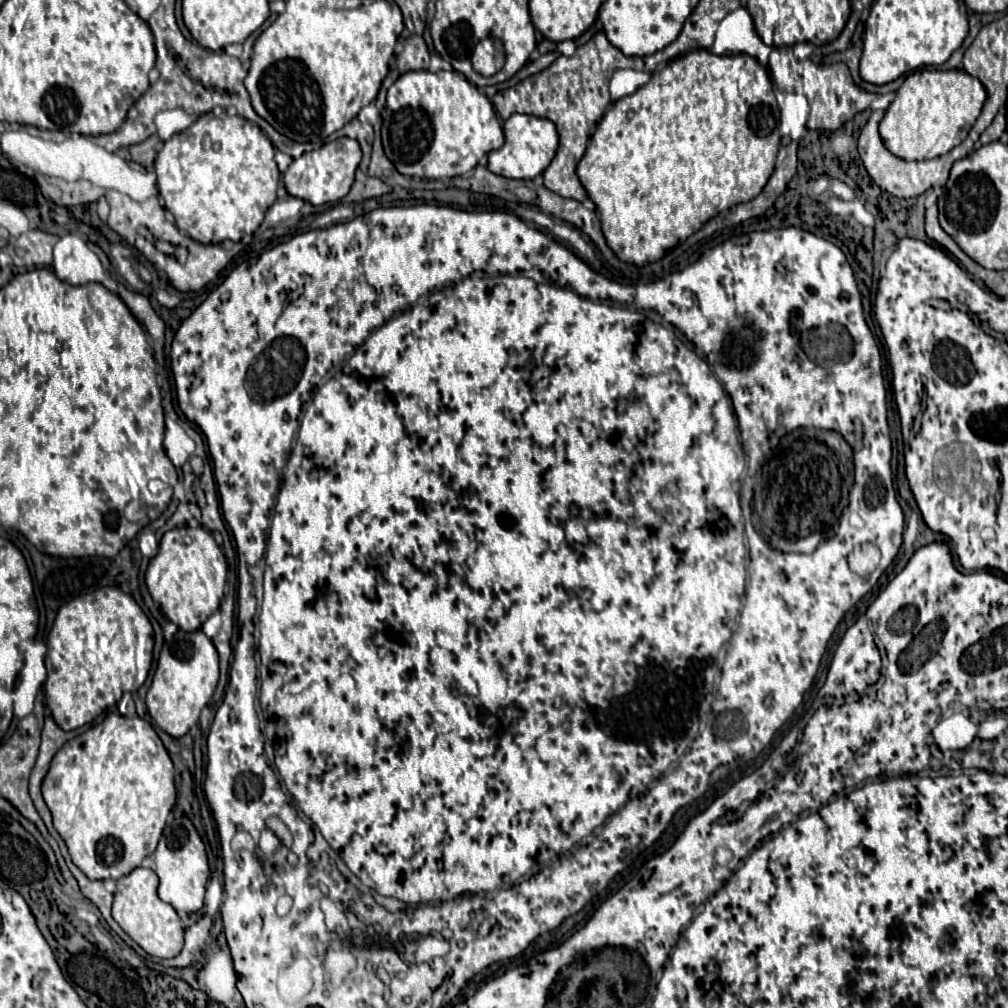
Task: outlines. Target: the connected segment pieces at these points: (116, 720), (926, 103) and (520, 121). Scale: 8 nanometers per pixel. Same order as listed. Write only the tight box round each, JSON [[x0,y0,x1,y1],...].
[[42,713,176,879],[880,71,986,161],[488,113,558,179]]

